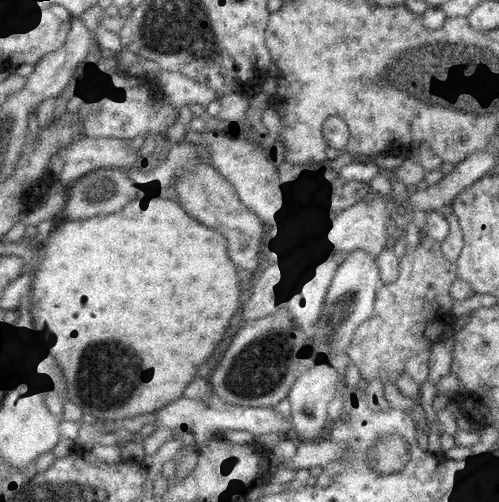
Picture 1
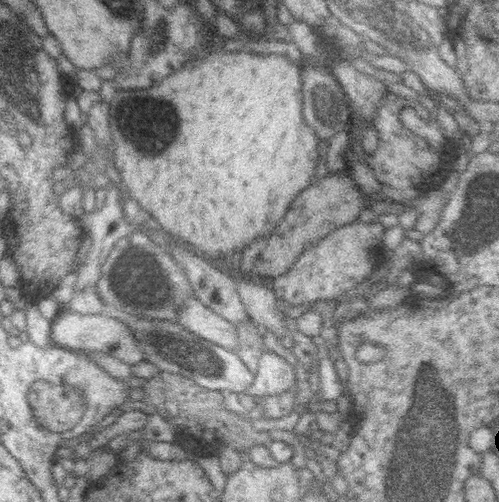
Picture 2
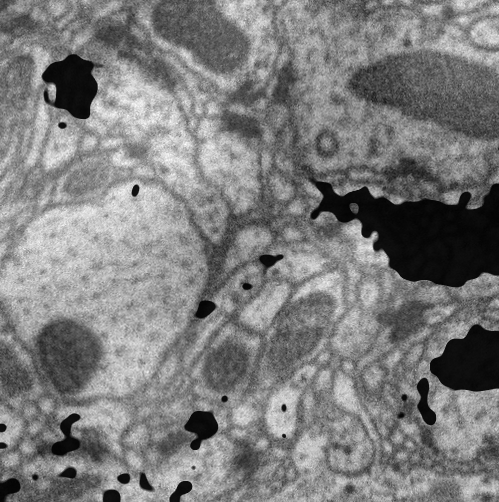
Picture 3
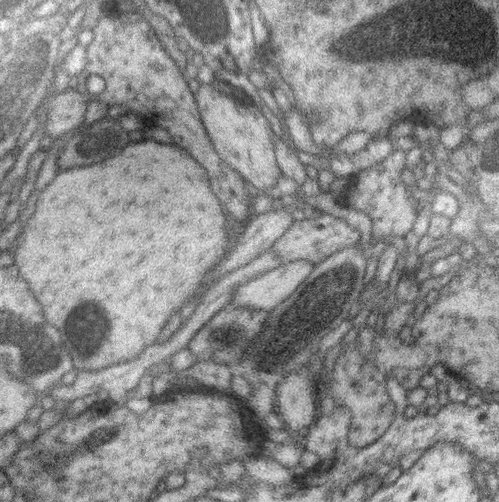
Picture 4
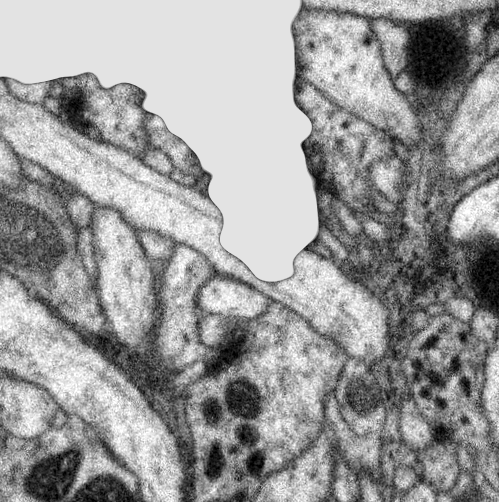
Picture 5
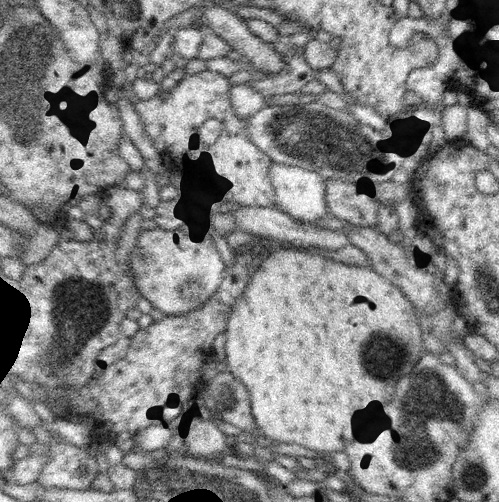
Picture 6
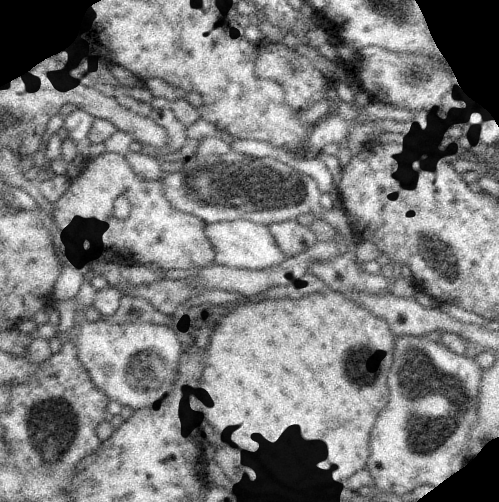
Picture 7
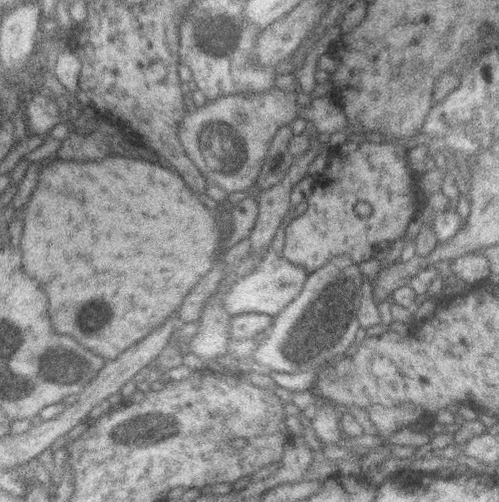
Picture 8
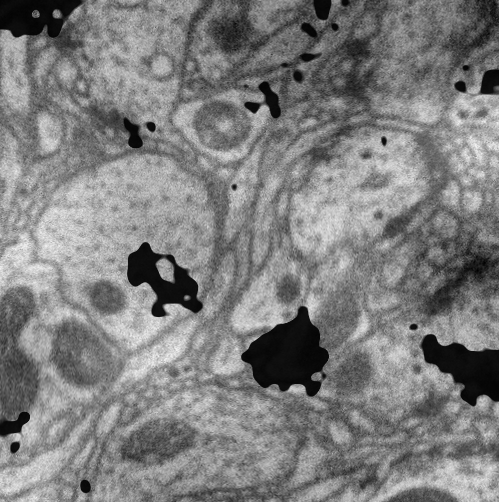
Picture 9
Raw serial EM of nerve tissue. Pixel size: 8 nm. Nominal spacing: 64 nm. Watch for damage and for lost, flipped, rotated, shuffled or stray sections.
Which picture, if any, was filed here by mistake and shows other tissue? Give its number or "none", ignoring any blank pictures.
5

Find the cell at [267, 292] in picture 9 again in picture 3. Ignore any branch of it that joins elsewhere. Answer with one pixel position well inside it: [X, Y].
[256, 315]

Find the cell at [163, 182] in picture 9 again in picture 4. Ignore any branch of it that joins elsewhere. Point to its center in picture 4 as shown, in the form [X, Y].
[121, 250]

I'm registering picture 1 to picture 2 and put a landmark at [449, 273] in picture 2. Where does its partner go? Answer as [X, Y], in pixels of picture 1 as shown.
[253, 73]

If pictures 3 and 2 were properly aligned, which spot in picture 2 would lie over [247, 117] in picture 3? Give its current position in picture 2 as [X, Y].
[386, 273]

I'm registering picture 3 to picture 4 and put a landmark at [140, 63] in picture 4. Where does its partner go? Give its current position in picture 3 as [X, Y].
[138, 96]

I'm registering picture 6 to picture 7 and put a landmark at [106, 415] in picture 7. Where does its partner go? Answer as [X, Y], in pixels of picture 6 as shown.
[138, 315]

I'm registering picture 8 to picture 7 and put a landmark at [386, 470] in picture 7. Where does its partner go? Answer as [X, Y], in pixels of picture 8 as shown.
[3, 276]

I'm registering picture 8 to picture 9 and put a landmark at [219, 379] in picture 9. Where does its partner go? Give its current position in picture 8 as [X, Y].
[205, 365]

